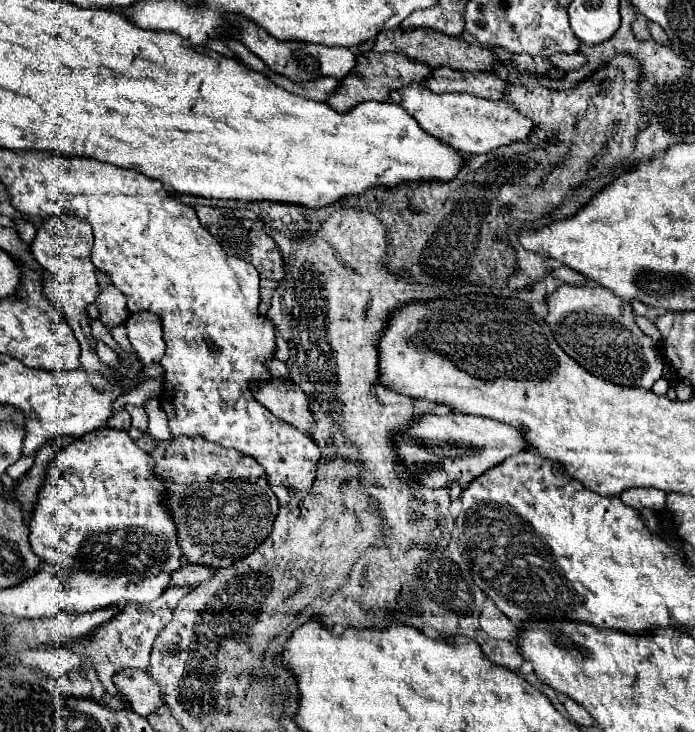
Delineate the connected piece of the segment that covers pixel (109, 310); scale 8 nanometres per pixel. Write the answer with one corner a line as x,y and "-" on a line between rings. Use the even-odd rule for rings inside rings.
98,274
98,280
100,280
100,296
96,298
96,306
100,310
100,322
106,326
106,328
112,328
120,322
124,322
130,312
126,310
126,300
124,300
124,294
122,292
116,292
116,288
112,288
112,284
108,284
108,280
104,280
104,276

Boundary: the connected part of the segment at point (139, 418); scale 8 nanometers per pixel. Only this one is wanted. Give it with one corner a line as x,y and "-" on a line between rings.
126,404
124,410
132,416
132,426
146,432
146,426
148,426
148,414
144,412
142,406
132,406
132,404

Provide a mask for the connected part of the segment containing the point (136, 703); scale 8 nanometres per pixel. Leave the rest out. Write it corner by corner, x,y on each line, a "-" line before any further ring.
120,670
112,676
112,682
120,690
122,700
128,704
128,708
132,708
132,712
136,712
138,716
148,716
162,706
158,688
156,684
152,684
152,678
146,670

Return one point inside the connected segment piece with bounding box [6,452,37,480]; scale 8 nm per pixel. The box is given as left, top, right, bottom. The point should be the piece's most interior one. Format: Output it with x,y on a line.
18,469

